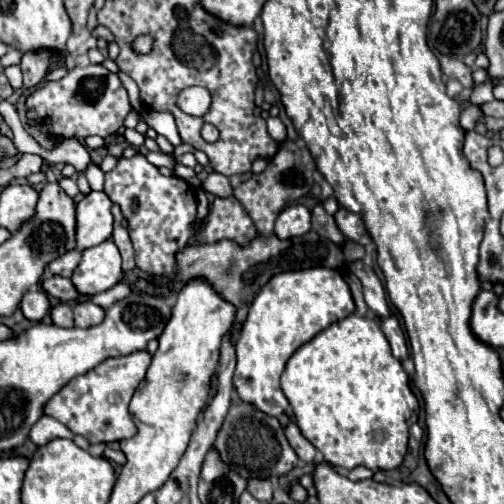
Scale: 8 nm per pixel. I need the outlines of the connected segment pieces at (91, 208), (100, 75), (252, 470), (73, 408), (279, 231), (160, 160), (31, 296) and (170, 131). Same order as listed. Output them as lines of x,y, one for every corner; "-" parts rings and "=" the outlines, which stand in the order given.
92,190
90,194
82,196
76,204
76,220
78,220
78,250
86,250
90,246
100,244
112,236
112,200
106,192
=
90,64
86,68
72,68
72,70
68,70
68,74
62,80
44,82
32,94
26,96
26,120
28,120
28,124
38,126
42,134
52,134
58,140
78,138
82,142
86,136
94,136
94,134
108,138
124,126
124,118
130,114
130,110
132,110
132,106
128,100
128,92
122,86
120,78
112,72
108,72
104,66
94,66
94,64
=
236,402
230,404
230,410
218,430
216,442
214,442
214,450
218,452
220,460
236,474
240,474
244,480
278,480
280,476
288,474
296,462
298,456
292,450
292,446
288,444
286,436
284,436
284,428
278,422
278,418
274,416
266,416
264,412
256,410
252,404
244,404
244,402
=
146,350
134,352
130,356
108,358
90,372
72,378
60,392
56,392
46,404
44,414
56,418
58,422
66,424
74,434
84,436
90,444
98,442
114,442
132,438
136,434
136,426
128,412
128,404
146,376
150,366
150,354
=
290,204
286,206
274,226
274,234
278,238
294,238
302,236
310,230
310,212
302,204
=
146,152
146,158
148,158
148,162
150,164
154,164
154,166
168,166
168,168
173,169
175,165
175,161
173,158
168,158
166,154
158,154
158,152
=
34,288
34,290
24,294
24,298
20,302
20,308
22,308
22,312
28,320
40,322
50,312
50,302
48,302
48,296
42,290
=
148,110
148,112
142,114
142,118
146,120
146,124
150,128
154,128
158,134
162,134
172,146
178,146
182,142
180,134
178,134
178,128
176,128
176,122
174,122
174,116
170,112

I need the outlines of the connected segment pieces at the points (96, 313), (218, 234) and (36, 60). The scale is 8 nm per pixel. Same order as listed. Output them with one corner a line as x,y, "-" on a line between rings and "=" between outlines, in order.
88,300
78,302
74,306
74,322
76,322
78,328
96,326
96,324
100,324
104,320
104,316
106,316
104,308
100,308
100,306
96,306
96,304
88,302
=
214,198
206,224
196,232
196,240
202,244
216,244
220,240
232,240
238,246
248,246
258,236
248,212
234,198
=
30,52
22,56
20,68
24,74
24,88
34,88
44,78
50,66
50,52

